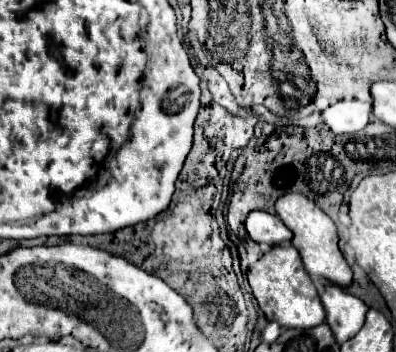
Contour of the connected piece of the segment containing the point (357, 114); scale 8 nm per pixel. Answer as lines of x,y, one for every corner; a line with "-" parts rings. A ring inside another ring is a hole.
339,100
321,112
323,122
335,134
353,134
367,126
371,120
371,102

